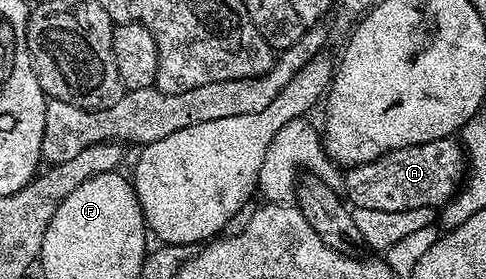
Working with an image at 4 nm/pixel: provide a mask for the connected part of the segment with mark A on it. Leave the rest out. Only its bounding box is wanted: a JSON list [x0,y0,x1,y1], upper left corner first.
[345,138,468,209]

